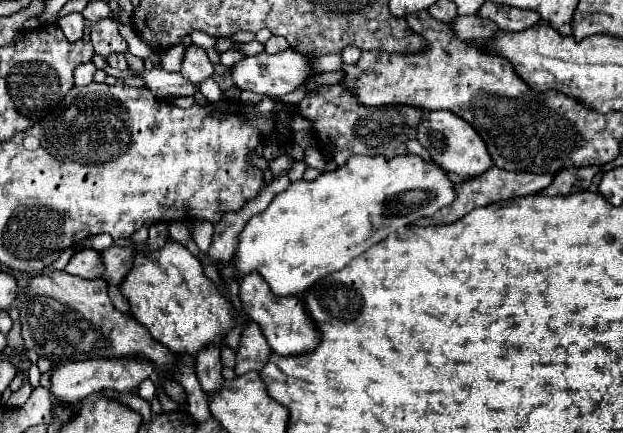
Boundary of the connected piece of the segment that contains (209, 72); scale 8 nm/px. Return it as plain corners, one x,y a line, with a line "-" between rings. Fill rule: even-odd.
189,44
181,62
181,74
193,84
199,84
205,78
213,76
213,64
209,62
207,52
195,44

